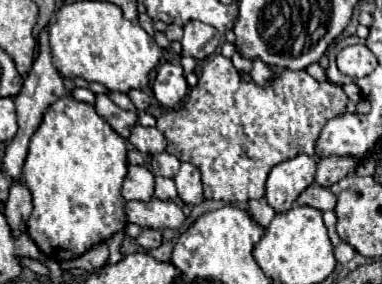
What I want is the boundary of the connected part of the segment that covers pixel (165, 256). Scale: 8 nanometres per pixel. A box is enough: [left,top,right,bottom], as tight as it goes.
[148,238,176,262]

